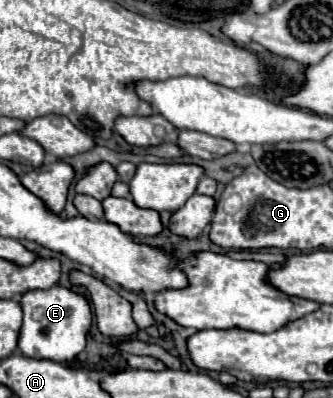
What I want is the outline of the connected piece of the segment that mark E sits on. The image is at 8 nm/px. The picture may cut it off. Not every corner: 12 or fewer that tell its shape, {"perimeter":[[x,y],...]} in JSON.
{"perimeter":[[61,286],[23,294],[23,356],[65,364],[91,308]]}

